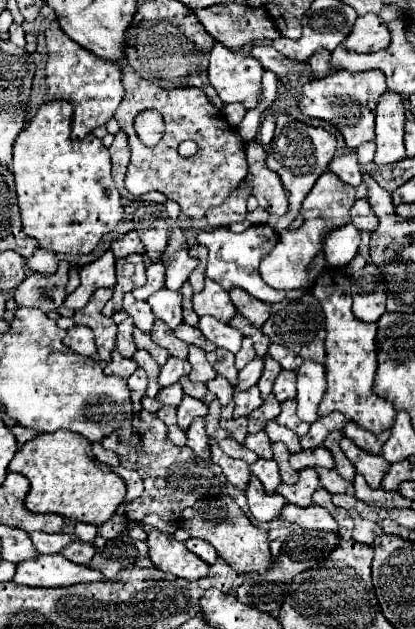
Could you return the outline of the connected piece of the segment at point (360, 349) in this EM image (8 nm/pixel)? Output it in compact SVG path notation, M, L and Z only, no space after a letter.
M340 279L320 281L312 289L314 297L320 301L326 315L326 379L328 389L320 401L318 415L328 415L332 411L344 413L348 421L354 421L366 431L380 435L384 429L394 425L396 409L390 401L380 399L372 393L372 381L376 373L376 323L362 323L352 313L352 295L348 285Z

